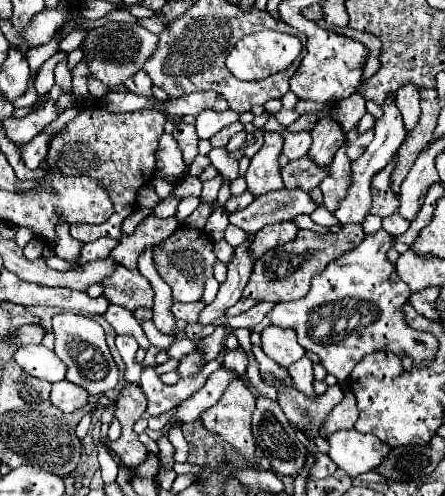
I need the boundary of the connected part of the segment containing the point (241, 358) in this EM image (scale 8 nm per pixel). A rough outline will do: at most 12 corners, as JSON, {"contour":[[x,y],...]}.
{"contour":[[242,348],[224,354],[224,368],[244,378],[248,354]]}

